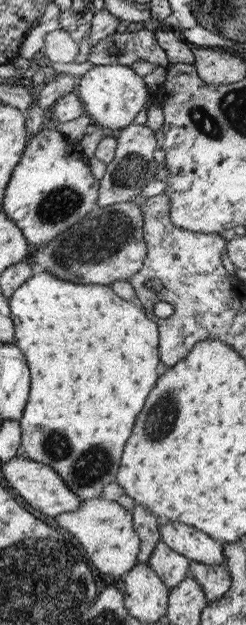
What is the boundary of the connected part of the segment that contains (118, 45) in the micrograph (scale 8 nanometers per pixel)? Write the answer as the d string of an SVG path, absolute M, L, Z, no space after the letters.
M141 24L146 29L137 33L113 32L89 49L86 61L95 65L129 65L135 59L153 64L156 67L168 67L164 51L154 39L155 29L160 24Z

